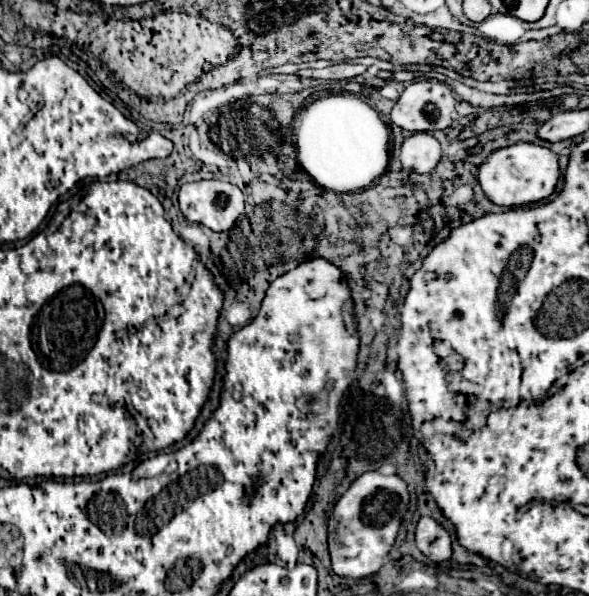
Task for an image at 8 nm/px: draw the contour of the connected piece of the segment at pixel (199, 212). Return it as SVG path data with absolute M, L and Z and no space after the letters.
M213 179L195 181L195 183L185 183L179 189L179 207L185 219L191 223L201 223L217 233L229 231L235 225L237 217L243 213L243 203L245 203L245 195L239 191L239 187L225 181L213 181Z

